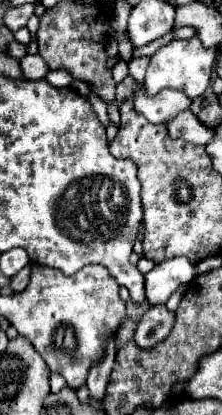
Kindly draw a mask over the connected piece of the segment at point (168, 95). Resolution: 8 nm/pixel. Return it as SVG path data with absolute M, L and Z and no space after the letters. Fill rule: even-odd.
M136 85L134 89L134 109L140 111L150 123L168 123L172 115L190 107L190 99L182 91L164 89L160 95L148 97L144 85Z

